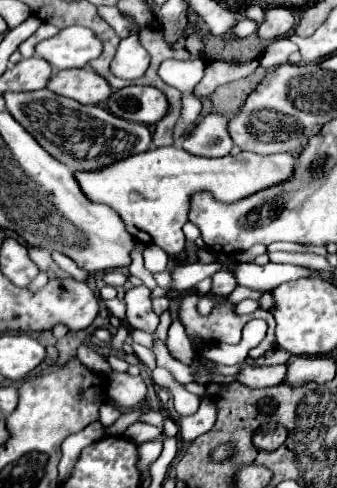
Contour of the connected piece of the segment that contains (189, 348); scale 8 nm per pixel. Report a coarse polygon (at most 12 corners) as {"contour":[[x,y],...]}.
{"contour":[[174,317],[166,347],[174,359],[194,365],[196,349]]}

